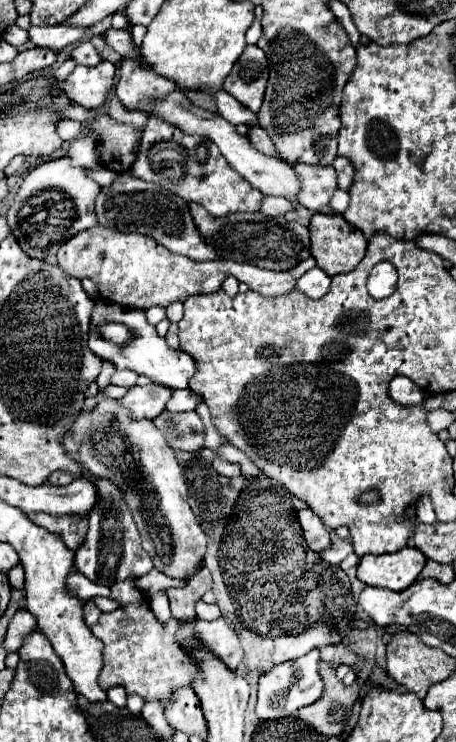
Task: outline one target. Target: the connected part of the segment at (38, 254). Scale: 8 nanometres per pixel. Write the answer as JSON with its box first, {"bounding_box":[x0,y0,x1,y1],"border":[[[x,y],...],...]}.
{"bounding_box":[8,156,100,260],"border":[[[66,156],[42,162],[30,170],[8,210],[8,224],[20,248],[28,256],[44,260],[48,254],[56,254],[56,250],[74,234],[96,226],[94,198],[98,196],[98,190],[100,186],[86,176],[86,170],[72,166]]]}

